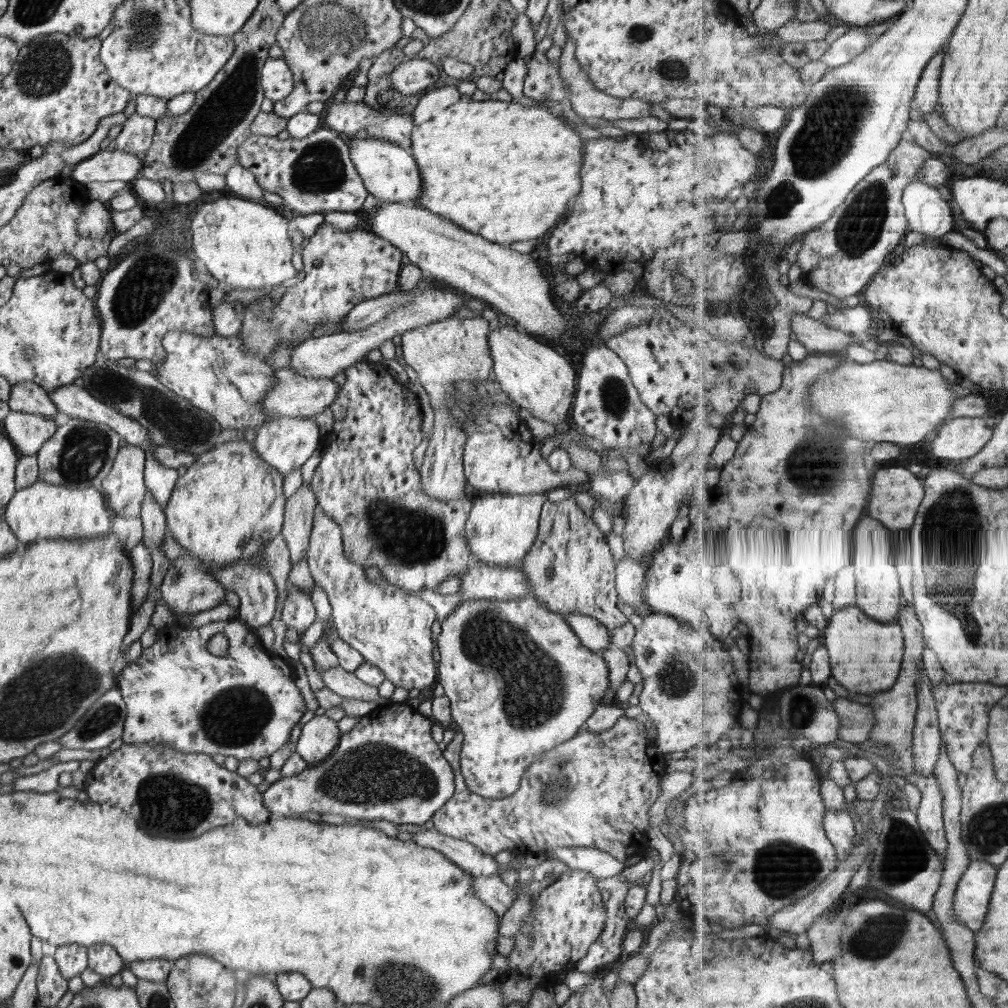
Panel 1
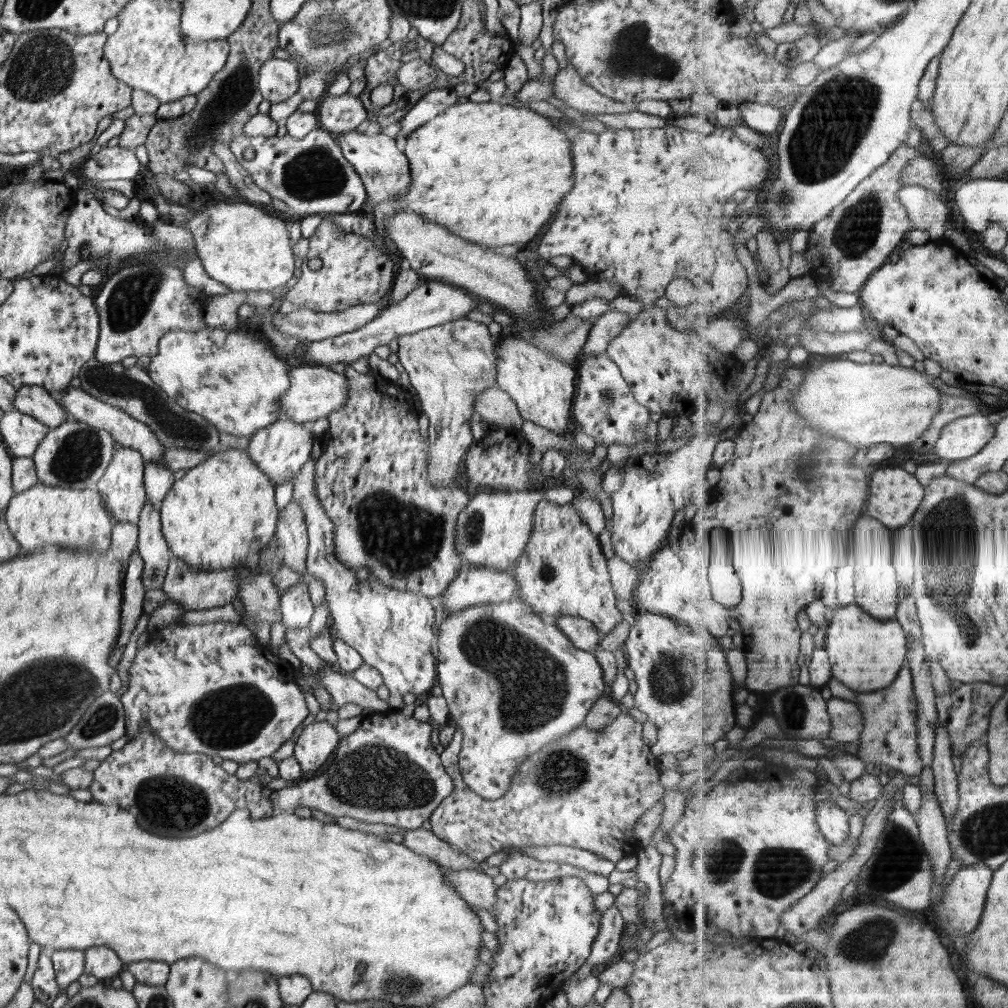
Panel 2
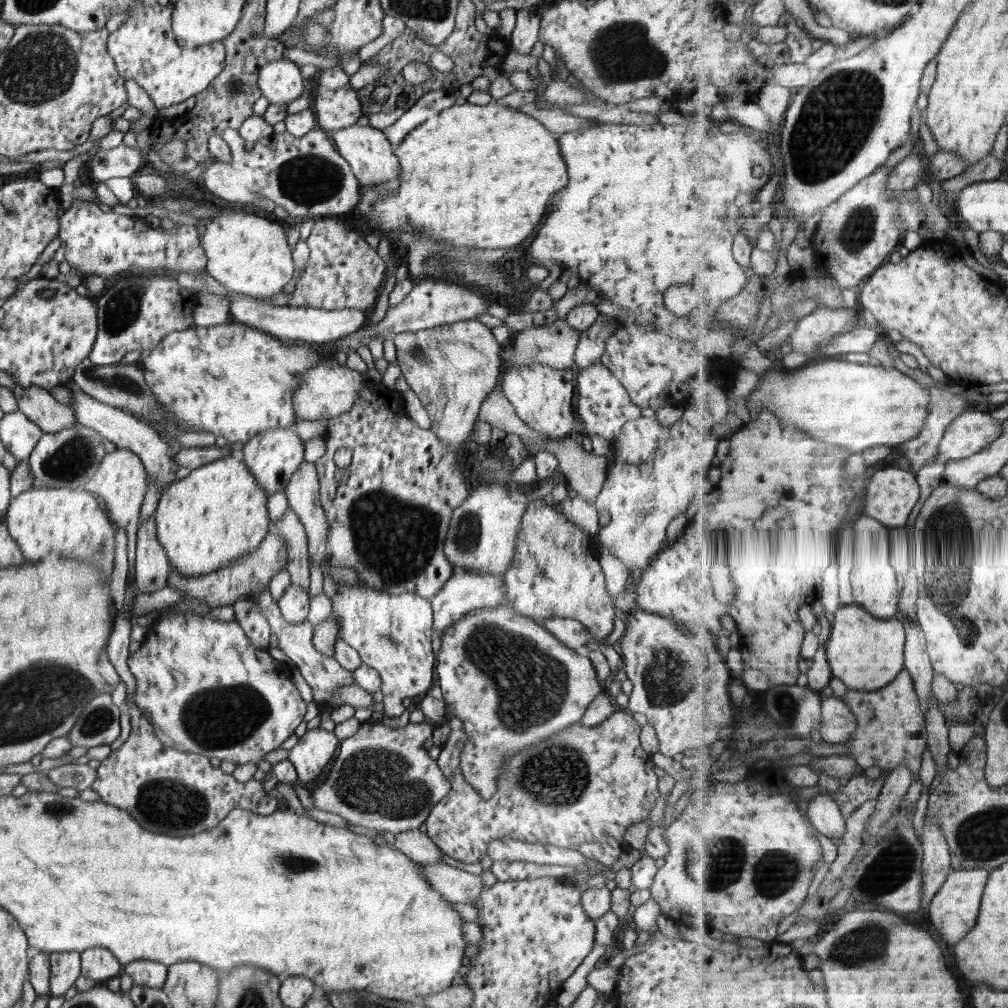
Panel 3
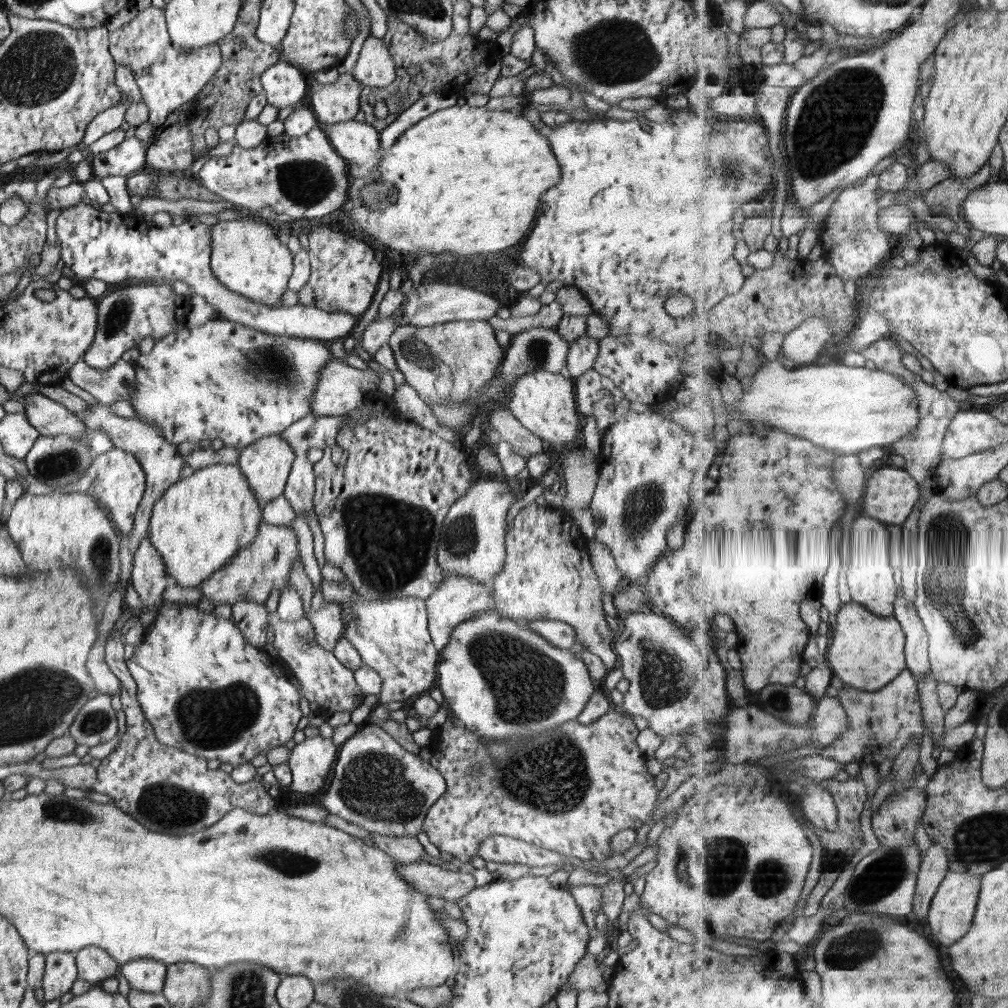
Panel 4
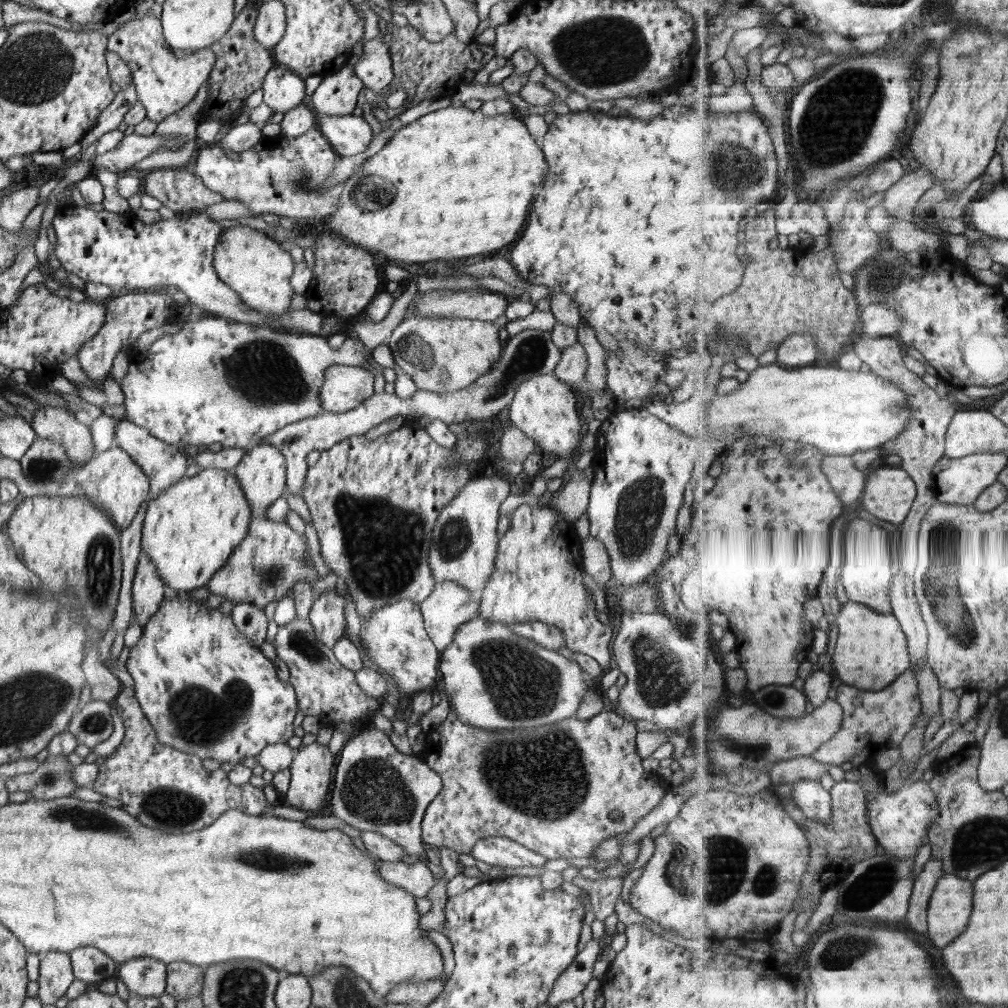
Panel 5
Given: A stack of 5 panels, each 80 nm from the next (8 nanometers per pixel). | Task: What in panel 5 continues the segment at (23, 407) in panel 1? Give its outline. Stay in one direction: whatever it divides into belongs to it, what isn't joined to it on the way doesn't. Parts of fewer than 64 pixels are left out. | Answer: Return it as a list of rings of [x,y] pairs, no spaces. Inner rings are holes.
[[[45,406],[33,412],[31,428],[38,438],[53,440],[60,443],[66,451],[67,458],[73,464],[73,470],[85,465],[96,454],[92,440],[92,432],[88,426],[80,424],[74,414],[70,414],[68,409],[55,406]]]

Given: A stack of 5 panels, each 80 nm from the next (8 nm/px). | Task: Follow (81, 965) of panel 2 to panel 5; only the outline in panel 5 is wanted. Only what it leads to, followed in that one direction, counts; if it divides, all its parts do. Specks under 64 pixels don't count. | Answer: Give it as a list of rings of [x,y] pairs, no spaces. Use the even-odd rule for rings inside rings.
[[[46,952],[41,955],[39,966],[39,991],[37,997],[43,1005],[55,1004],[66,994],[75,979],[71,956],[65,952]]]

